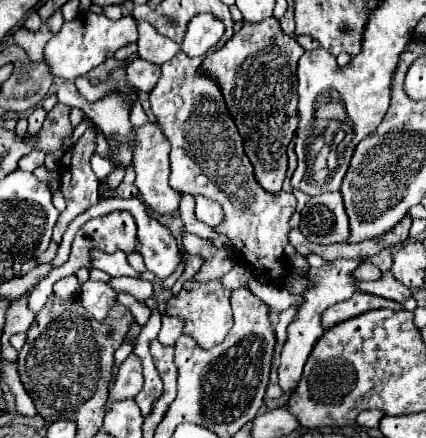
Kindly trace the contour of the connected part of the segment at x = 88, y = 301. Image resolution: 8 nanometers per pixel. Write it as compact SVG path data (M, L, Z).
M85 282L81 286L81 306L95 316L95 320L103 320L111 306L117 302L115 290L105 282Z

